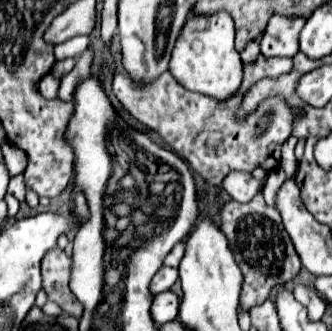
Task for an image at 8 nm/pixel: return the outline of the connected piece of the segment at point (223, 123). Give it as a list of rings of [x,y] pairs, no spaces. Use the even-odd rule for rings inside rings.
[[[264,55],[258,57],[256,63],[244,65],[244,81],[240,91],[228,99],[228,101],[216,101],[212,97],[186,91],[169,71],[166,71],[149,85],[132,81],[126,73],[114,75],[114,95],[124,105],[124,109],[138,119],[142,125],[146,125],[150,131],[158,133],[160,139],[178,155],[182,157],[188,167],[202,175],[206,183],[220,185],[228,171],[254,171],[256,167],[264,165],[270,157],[278,163],[280,147],[282,143],[292,135],[292,109],[284,101],[284,97],[268,97],[258,105],[256,111],[252,111],[246,119],[238,119],[238,109],[244,101],[244,93],[248,89],[264,79],[264,77],[280,77],[284,73],[292,71],[292,59],[288,57],[272,57],[266,59]],[[272,113],[270,127],[262,137],[254,137],[254,125],[264,115]]]

